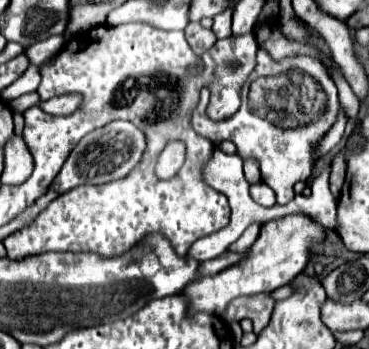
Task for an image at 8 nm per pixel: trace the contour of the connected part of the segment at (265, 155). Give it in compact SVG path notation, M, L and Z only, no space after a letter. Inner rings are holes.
M259 49L257 51L257 65L251 71L248 81L242 88L241 99L241 107L239 107L237 113L233 113L233 117L223 119L223 121L213 121L213 119L207 117L209 91L203 89L199 105L195 107L191 125L199 135L211 139L215 145L219 145L223 139L229 139L229 141L233 141L237 145L237 153L239 155L243 155L243 157L253 157L255 155L255 161L259 163L259 169L261 169L261 179L275 191L277 201L291 201L295 197L293 185L297 181L307 181L311 177L311 173L313 173L313 167L315 167L315 145L319 143L319 137L323 137L331 129L335 119L337 119L337 113L341 109L339 99L337 99L337 87L335 87L333 79L329 77L325 65L321 61L317 61L315 57L287 57L283 61L275 61L271 55L265 53L265 49ZM293 67L309 73L315 81L319 81L323 85L323 89L327 93L327 113L323 117L315 117L315 121L309 121L307 125L301 125L297 129L279 129L279 127L271 125L269 121L263 121L261 117L255 117L249 111L247 91L249 91L249 85L255 79L267 77L267 75L279 75L279 73L285 73L285 71L289 71Z

